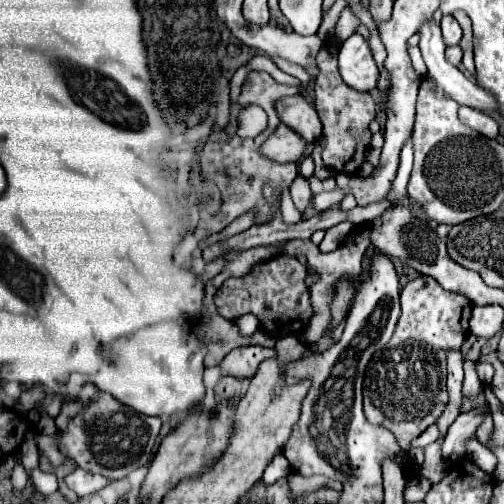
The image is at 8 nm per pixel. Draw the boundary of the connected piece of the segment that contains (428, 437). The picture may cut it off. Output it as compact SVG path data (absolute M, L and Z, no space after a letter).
M437 424L429 426L416 440L411 444L412 448L424 448L428 444L435 442L440 436Z

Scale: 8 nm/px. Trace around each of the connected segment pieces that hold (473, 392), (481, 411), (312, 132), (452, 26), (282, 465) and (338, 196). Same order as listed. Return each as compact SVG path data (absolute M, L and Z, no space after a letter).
M466 362L464 364L464 382L462 382L462 392L466 398L476 398L482 390L482 382L476 376L474 370L474 362Z
M488 404L480 406L470 412L462 412L452 426L448 428L446 440L442 444L442 456L444 458L456 458L466 452L466 442L476 434L476 428L484 420L484 414L488 412Z
M300 94L276 100L276 114L280 114L282 124L296 130L296 134L300 134L308 144L314 144L322 134L322 122L316 108L310 106Z
M444 16L442 18L442 38L444 38L444 44L446 46L456 46L462 38L462 30L460 30L460 24L452 18L452 16Z
M276 454L276 458L268 464L268 470L264 472L262 480L266 480L266 484L274 484L278 478L284 478L290 474L290 466L288 466L288 460L284 458L284 454Z
M336 188L334 192L320 192L320 194L316 194L314 200L312 200L312 208L314 208L316 212L324 212L324 210L328 210L328 208L332 208L332 206L338 206L342 198L344 198L344 192L342 192L340 188Z

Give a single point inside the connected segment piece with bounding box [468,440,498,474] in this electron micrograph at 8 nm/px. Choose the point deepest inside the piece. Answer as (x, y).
(482, 456)

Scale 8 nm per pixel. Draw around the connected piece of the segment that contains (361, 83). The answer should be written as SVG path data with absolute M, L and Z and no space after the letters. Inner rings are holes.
M352 34L342 44L338 52L338 70L344 82L358 92L374 90L380 74L368 48L368 42L358 34Z

